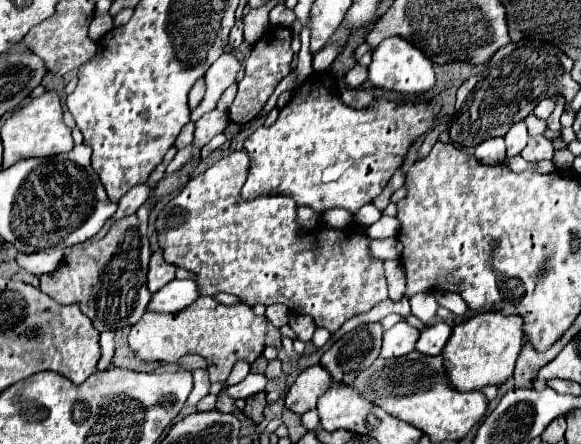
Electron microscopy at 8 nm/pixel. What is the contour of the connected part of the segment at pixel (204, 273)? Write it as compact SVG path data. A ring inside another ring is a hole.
M234 151L230 153L228 157L220 159L218 163L214 163L206 173L194 177L176 197L172 197L166 207L160 211L158 219L156 219L156 233L158 233L158 243L160 243L160 249L164 251L164 259L176 267L184 267L188 271L192 271L196 275L196 285L198 285L198 291L200 295L216 295L216 293L230 293L230 295L236 295L242 303L254 307L258 303L262 305L274 305L274 303L282 303L286 305L292 313L298 313L298 315L310 315L318 327L326 327L328 331L338 331L350 317L354 315L360 315L360 313L368 313L374 305L378 305L380 301L388 299L388 285L386 285L386 277L384 277L384 267L382 267L382 261L372 257L370 253L370 237L366 233L362 233L360 229L356 229L354 225L352 227L346 227L346 229L334 229L330 227L328 223L318 223L314 229L310 231L300 231L298 227L298 215L296 215L296 201L290 199L290 197L284 197L284 195L278 195L278 193L270 193L270 195L258 195L254 199L242 199L240 197L240 189L242 185L246 183L246 177L248 177L248 169L250 169L250 157L246 151Z

